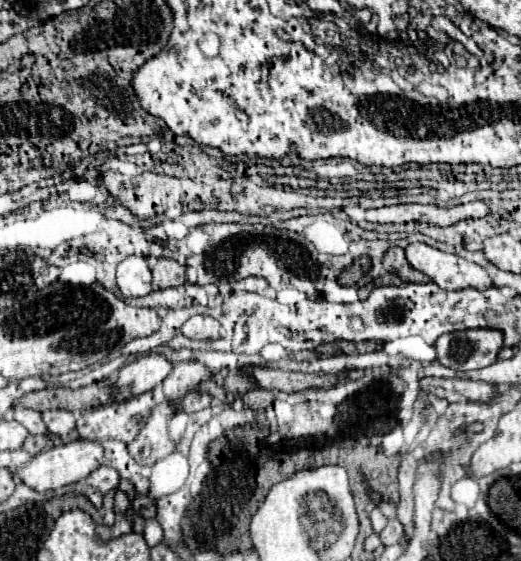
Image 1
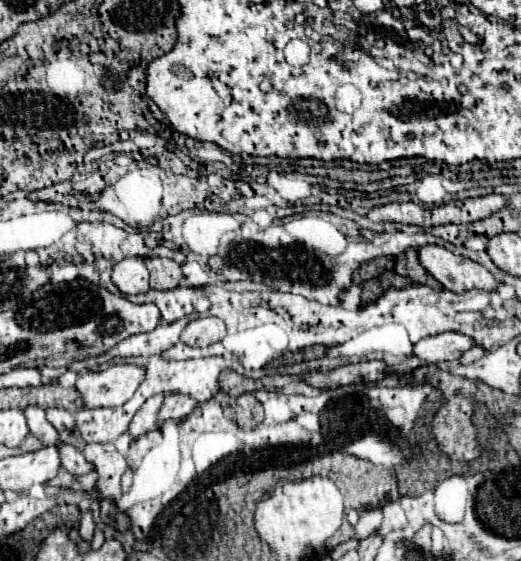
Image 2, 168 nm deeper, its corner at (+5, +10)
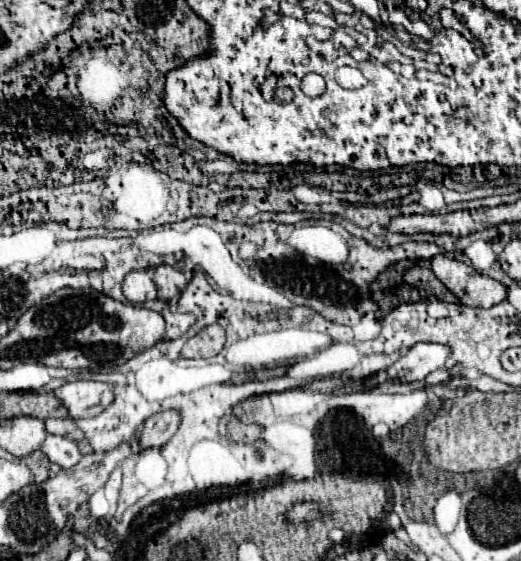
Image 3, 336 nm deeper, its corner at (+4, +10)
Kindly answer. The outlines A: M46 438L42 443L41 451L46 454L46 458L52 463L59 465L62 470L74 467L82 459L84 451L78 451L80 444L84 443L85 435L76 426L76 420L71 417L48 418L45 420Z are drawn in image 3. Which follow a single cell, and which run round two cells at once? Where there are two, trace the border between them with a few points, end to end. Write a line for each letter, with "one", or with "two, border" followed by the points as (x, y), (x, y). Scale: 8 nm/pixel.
A: two, border (47, 433), (52, 432), (66, 436), (80, 443)

